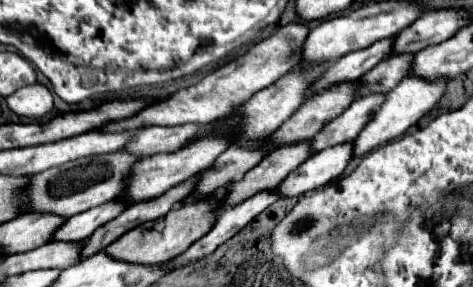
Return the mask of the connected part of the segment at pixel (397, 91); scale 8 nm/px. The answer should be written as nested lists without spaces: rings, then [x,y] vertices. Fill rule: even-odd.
[[[406,76],[394,90],[390,90],[386,94],[386,100],[382,104],[382,108],[372,116],[372,120],[364,126],[364,130],[356,136],[354,140],[354,156],[362,156],[368,154],[370,150],[402,136],[410,126],[414,126],[424,114],[428,114],[442,98],[444,88],[448,86],[450,80],[426,80],[426,78],[418,78],[418,76]]]

